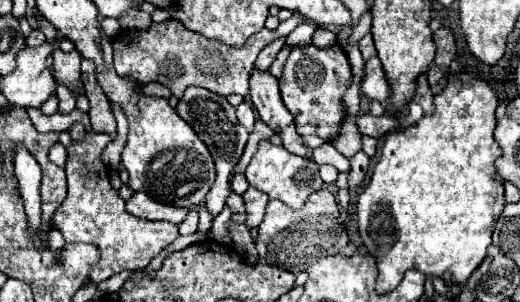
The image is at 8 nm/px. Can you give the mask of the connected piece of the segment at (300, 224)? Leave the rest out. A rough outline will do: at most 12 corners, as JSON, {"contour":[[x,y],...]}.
{"contour":[[336,197],[268,201],[260,259],[290,273],[348,245]]}

